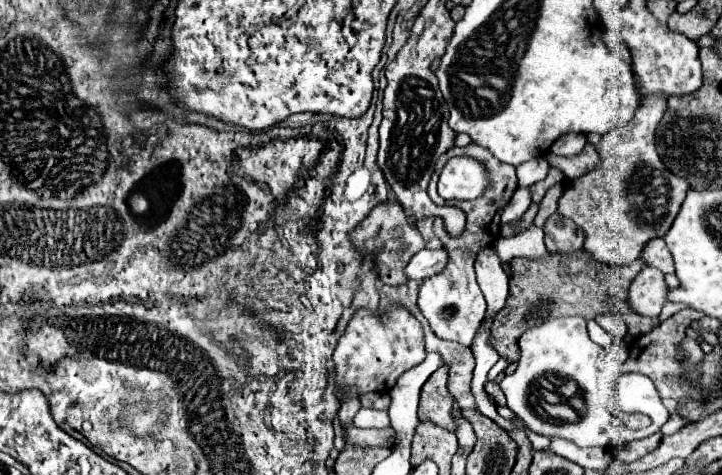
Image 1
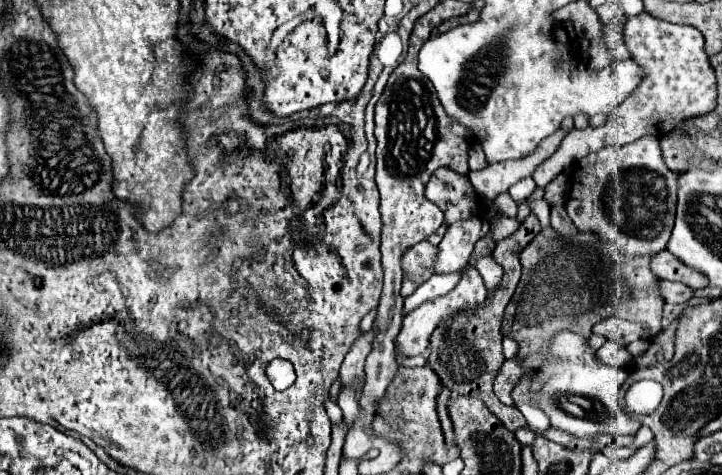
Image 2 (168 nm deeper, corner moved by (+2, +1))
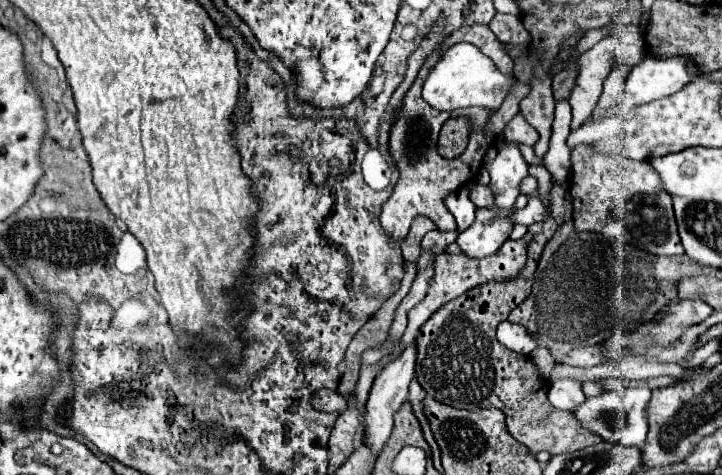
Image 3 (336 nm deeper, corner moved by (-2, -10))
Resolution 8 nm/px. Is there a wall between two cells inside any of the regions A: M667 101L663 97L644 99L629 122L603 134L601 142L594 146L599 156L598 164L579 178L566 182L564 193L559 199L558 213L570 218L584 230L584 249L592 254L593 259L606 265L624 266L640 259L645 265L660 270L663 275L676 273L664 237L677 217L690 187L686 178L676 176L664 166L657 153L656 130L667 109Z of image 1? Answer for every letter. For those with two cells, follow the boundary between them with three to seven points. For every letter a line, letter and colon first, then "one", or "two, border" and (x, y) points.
A: two, border (663, 237), (652, 238), (641, 249), (640, 258)

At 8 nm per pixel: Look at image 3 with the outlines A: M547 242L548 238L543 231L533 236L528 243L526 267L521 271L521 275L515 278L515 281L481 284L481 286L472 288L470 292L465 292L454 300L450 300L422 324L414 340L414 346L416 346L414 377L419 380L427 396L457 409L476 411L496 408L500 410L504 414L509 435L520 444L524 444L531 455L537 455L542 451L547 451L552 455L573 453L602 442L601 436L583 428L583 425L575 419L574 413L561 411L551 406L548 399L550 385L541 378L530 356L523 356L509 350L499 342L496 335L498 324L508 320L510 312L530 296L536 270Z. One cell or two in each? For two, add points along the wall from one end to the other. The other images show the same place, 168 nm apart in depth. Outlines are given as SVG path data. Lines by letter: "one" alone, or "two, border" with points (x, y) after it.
A: one

